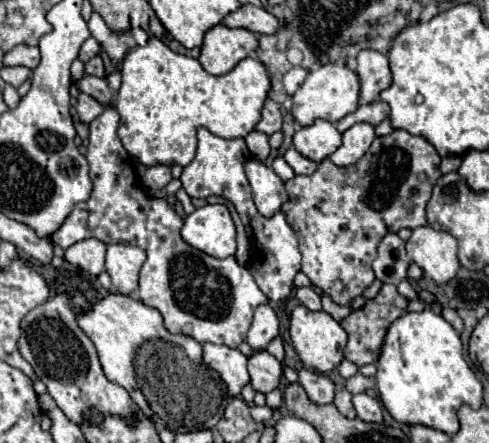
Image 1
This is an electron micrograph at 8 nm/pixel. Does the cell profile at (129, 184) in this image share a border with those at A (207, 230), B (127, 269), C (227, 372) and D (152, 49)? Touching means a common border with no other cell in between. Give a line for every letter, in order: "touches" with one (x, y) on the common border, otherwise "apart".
A: touches (199, 249)
B: touches (143, 262)
C: touches (220, 344)
D: touches (117, 133)

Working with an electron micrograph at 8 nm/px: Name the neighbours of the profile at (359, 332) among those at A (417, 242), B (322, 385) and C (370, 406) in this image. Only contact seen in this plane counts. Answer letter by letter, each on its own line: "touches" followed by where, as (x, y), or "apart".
A: apart
B: apart
C: apart

